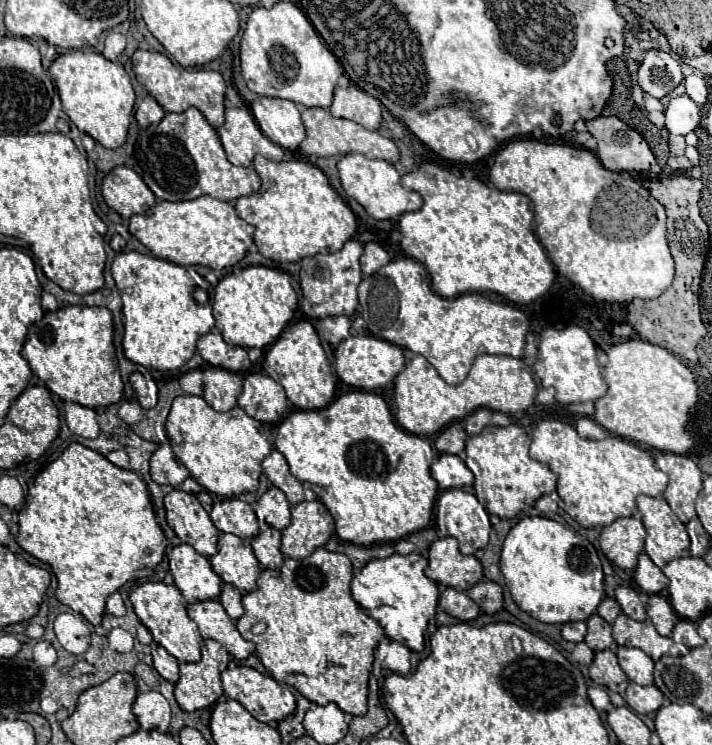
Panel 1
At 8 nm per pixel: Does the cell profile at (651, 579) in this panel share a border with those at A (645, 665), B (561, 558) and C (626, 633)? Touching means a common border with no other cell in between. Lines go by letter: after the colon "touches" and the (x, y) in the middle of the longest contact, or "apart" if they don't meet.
A: apart
B: apart
C: apart

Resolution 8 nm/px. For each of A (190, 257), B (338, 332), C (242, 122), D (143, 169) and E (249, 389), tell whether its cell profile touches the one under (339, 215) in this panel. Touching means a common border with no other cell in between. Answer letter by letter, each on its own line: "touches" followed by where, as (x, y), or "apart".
A: touches (247, 223)
B: apart
C: touches (268, 158)
D: touches (258, 189)
E: apart

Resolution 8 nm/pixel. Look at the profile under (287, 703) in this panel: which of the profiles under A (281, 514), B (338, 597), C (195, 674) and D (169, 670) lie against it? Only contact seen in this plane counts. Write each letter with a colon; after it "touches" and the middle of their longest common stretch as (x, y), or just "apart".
A: apart
B: touches (277, 680)
C: touches (220, 677)
D: apart

